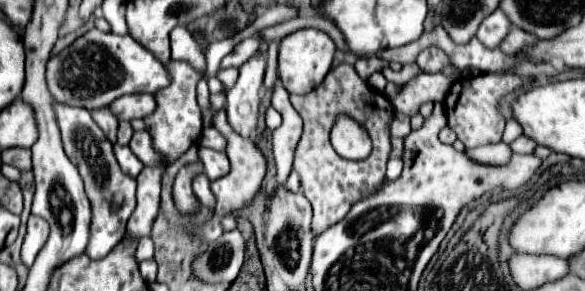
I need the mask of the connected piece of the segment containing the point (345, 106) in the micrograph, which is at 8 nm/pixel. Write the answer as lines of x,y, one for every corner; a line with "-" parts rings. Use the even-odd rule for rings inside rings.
339,64
337,68
329,70
325,80
315,90
303,96
293,94
291,102
303,118
303,136
295,152
293,170
299,174
303,194
313,206
311,230
317,236
327,226
341,222
341,218
349,214
353,202
367,198
369,194
373,194
373,190
379,190
385,184
385,164
391,154
389,124
393,122
395,108
383,92
375,92
367,86
367,82
359,78
351,64
-
339,114
349,114
367,128
373,140
373,152
369,154
369,158
353,162
343,160
339,154
335,154
333,146
329,144
329,132

